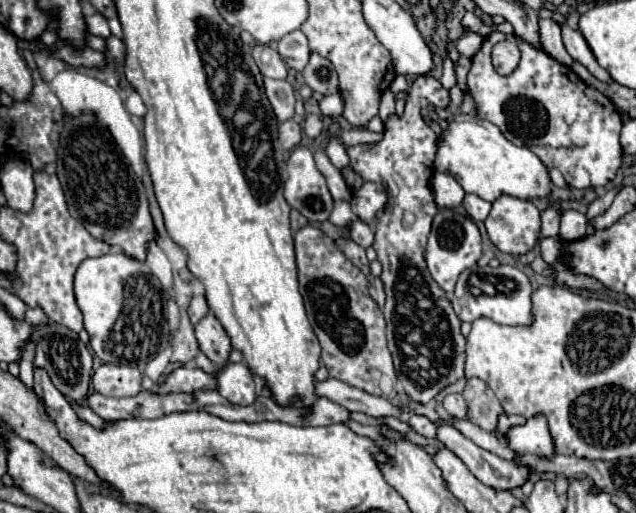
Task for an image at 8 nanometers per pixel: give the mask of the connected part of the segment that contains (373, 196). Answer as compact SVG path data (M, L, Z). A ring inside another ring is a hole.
M363 182L363 186L357 192L353 192L351 210L353 214L359 216L361 222L371 226L377 220L377 214L385 208L385 202L387 202L387 192L381 184Z

